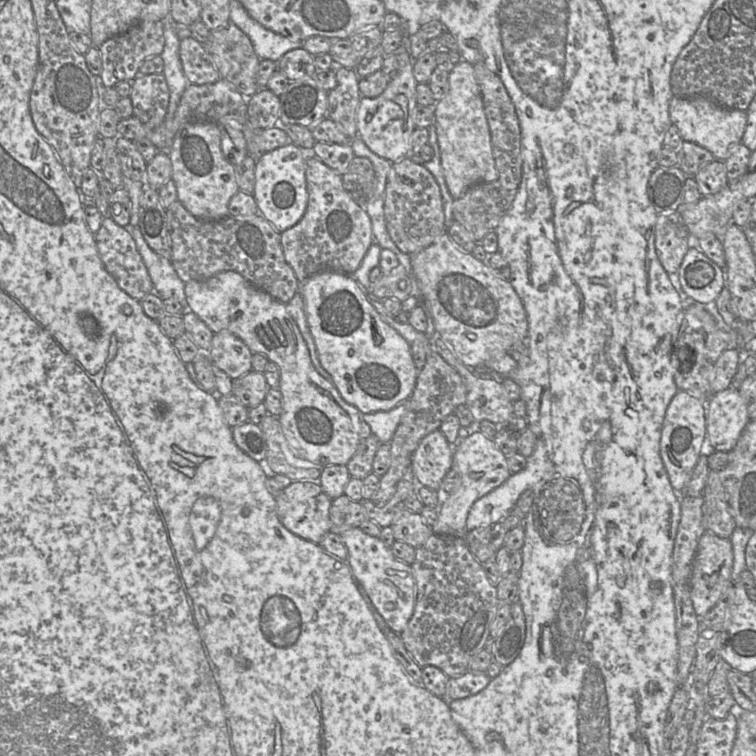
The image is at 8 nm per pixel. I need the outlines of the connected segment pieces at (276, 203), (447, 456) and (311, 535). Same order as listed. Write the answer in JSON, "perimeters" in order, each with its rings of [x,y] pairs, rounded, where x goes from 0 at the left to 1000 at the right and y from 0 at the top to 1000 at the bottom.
{"perimeters":[[[[382,188],[339,210],[335,261],[343,280],[368,307],[392,296],[403,280],[407,266],[405,210],[413,206],[417,206],[413,196],[398,196]]],[[[574,569],[565,574],[553,587],[544,603],[542,619],[550,634],[552,642],[578,649],[590,626],[597,620],[599,611],[601,589],[595,587],[587,574]]],[[[388,635],[365,657],[366,683],[372,694],[389,709],[421,720],[439,701],[437,671],[439,660],[429,651],[423,635]]]]}

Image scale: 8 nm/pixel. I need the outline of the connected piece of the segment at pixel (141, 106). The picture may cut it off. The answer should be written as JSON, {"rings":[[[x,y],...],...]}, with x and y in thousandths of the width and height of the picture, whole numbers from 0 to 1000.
{"rings":[[[213,98],[181,99],[175,107],[172,131],[176,153],[196,169],[206,169],[218,157],[225,122],[218,101]]]}

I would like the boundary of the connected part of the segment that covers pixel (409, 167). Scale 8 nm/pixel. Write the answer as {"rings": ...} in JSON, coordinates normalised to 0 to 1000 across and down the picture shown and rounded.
{"rings":[[[541,208],[517,217],[509,247],[508,287],[519,319],[540,337],[566,327],[591,306],[581,245],[560,217]]]}

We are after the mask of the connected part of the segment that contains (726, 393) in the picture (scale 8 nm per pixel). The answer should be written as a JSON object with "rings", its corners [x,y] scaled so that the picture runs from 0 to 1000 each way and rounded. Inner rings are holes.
{"rings":[[[968,511],[947,519],[934,534],[934,594],[967,597],[992,557],[989,533]]]}

